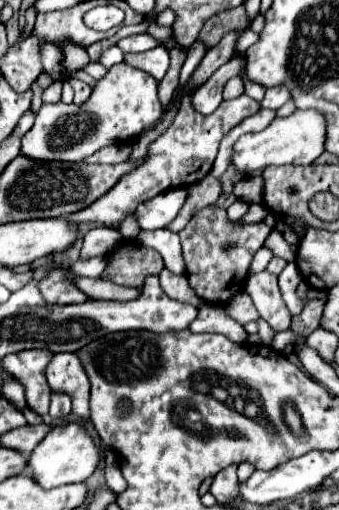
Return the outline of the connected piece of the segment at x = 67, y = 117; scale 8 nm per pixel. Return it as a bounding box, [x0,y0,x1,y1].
[20,63,164,163]

